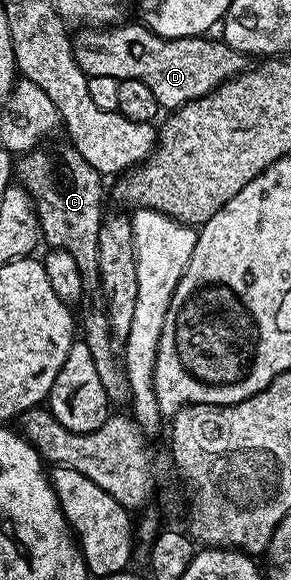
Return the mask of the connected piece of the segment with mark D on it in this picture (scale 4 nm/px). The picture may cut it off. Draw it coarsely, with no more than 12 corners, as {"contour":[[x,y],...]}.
{"contour":[[139,21],[72,38],[89,78],[142,80],[165,111],[246,69],[212,36]]}

